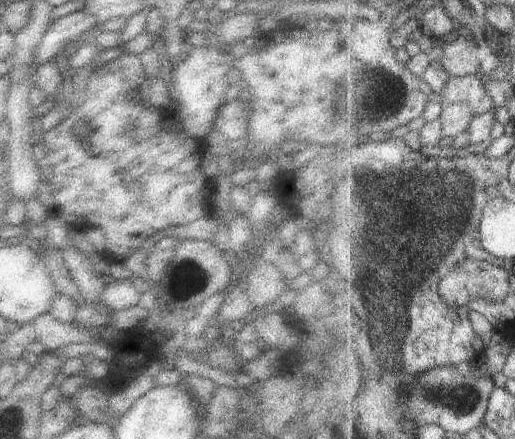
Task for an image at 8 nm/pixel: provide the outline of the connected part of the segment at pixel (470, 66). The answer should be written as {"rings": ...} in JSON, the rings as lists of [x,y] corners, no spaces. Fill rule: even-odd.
{"rings":[[[460,33],[459,37],[448,43],[442,43],[443,53],[438,62],[452,77],[463,77],[478,72],[480,66],[480,45],[476,44],[472,34]]]}

